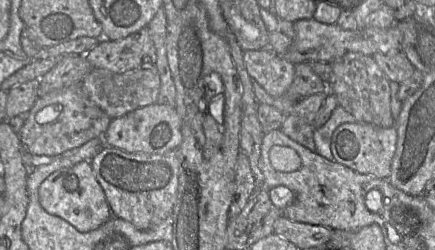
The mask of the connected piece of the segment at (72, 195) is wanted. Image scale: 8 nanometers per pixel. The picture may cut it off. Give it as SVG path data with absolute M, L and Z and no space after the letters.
M89 161L53 172L41 183L38 195L39 203L47 213L62 218L82 233L99 228L112 217L105 193Z

